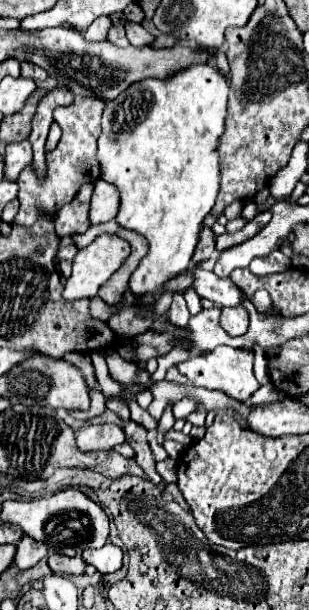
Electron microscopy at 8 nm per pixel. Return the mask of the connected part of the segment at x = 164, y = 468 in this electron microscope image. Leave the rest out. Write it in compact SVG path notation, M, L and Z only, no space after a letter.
M164 459L158 463L158 473L162 475L164 481L168 483L176 483L176 461L174 459Z

